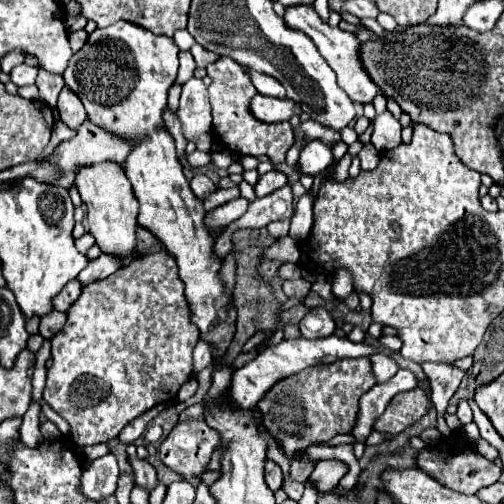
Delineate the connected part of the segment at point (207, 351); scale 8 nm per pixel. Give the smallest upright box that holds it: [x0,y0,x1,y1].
[193,340,213,374]

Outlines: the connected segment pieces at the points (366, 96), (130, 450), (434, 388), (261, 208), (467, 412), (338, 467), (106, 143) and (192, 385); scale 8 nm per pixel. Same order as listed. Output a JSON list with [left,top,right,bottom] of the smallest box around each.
[[283,6,377,104],[127,444,157,490],[419,362,463,414],[233,186,293,228],[457,400,473,425],[307,459,349,496],[29,122,131,188],[177,378,197,402]]

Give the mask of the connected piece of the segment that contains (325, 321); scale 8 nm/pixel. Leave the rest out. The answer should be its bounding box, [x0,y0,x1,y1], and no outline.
[299,308,335,338]

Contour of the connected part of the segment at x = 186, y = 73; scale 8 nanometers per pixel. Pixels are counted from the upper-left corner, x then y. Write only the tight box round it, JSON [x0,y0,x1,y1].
[177,52,195,84]

